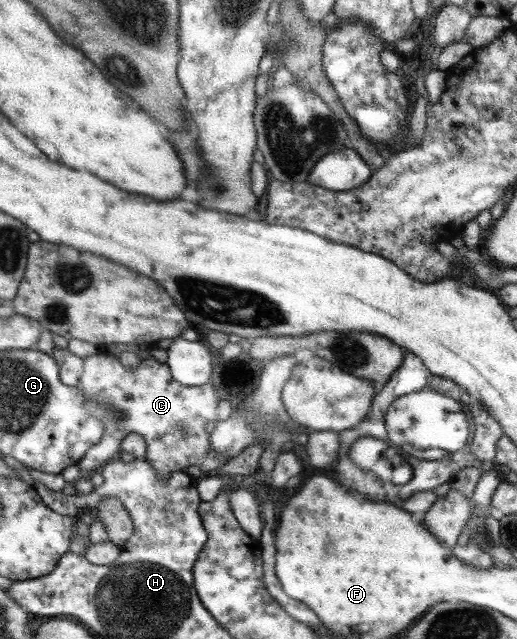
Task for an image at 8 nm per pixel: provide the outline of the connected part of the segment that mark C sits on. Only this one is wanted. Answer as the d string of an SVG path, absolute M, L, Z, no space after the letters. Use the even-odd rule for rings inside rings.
M55 348L50 356L58 363L59 381L67 387L79 390L86 399L84 408L96 417L104 427L100 440L92 445L81 458L77 466L89 469L92 473L98 471L101 464L107 462L113 453L119 451L120 439L127 433L138 433L145 442L144 460L155 470L156 476L165 481L173 472L185 471L189 465L197 465L201 472L216 470L231 457L216 452L210 444L210 433L219 416L219 391L213 385L203 384L199 387L185 387L172 379L168 365L157 362L154 358L140 359L134 368L123 367L119 360L110 354L95 353L85 358L75 356L71 352ZM175 423L185 423L187 433L177 431Z

